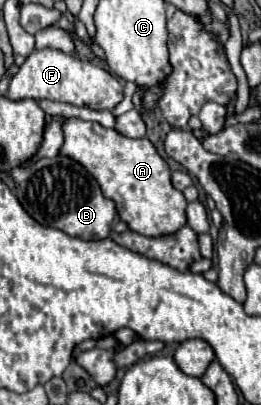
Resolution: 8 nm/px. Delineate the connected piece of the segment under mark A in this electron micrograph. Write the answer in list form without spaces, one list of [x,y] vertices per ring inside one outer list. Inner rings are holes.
[[[75,117],[65,119],[61,127],[65,143],[61,145],[59,153],[81,163],[97,179],[103,195],[115,201],[119,217],[129,225],[131,231],[157,237],[163,233],[173,233],[187,223],[187,201],[183,193],[171,185],[169,165],[147,137],[129,139],[115,129]]]

